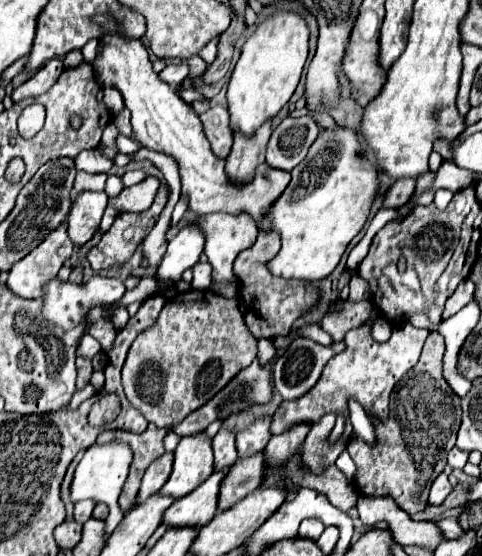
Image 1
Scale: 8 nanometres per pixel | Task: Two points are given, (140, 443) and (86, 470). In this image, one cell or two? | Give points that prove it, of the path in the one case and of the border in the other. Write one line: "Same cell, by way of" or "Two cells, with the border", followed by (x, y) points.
Two cells, with the border (95, 443), (102, 445), (122, 441), (130, 446), (133, 452), (129, 474), (118, 500), (120, 508), (125, 515)

